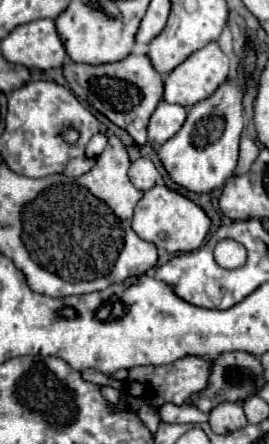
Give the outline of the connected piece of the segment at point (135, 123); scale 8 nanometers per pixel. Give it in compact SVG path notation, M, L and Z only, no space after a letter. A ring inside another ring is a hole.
M128 55L118 63L106 65L84 65L70 63L64 67L64 75L76 97L88 101L96 111L106 115L114 125L128 131L136 145L146 143L148 119L162 99L162 77L152 67L146 55Z

